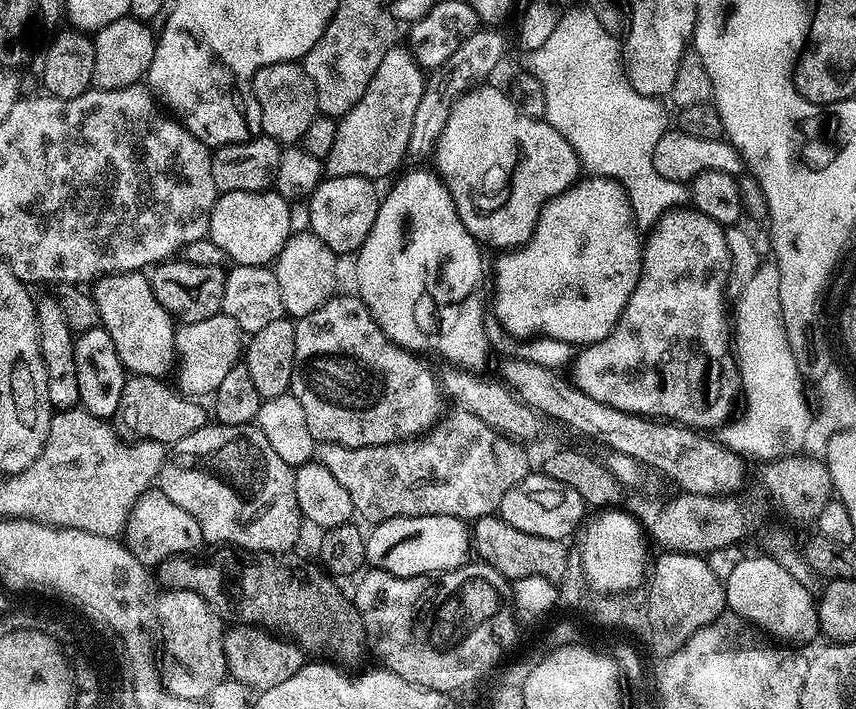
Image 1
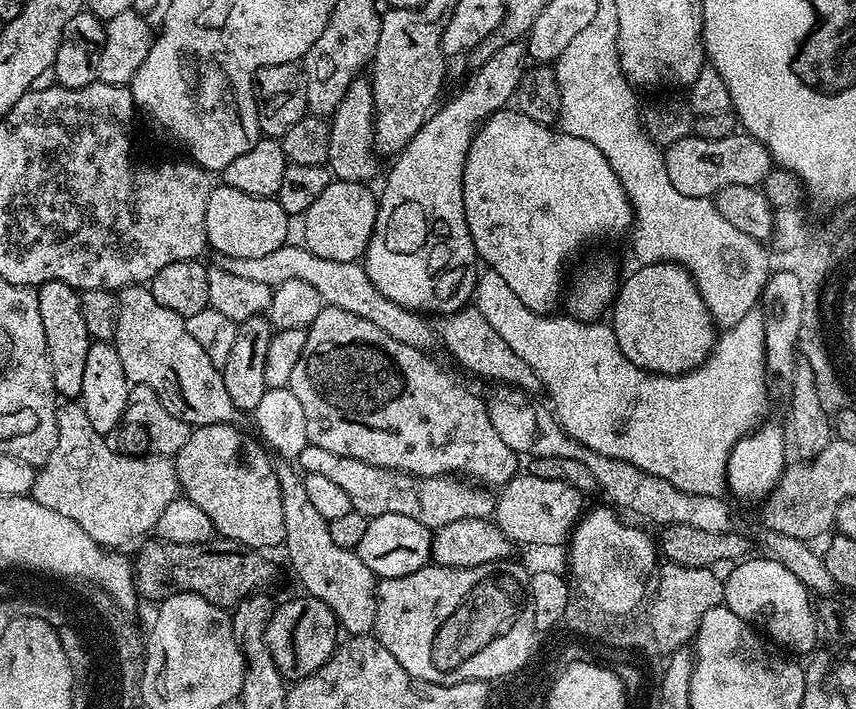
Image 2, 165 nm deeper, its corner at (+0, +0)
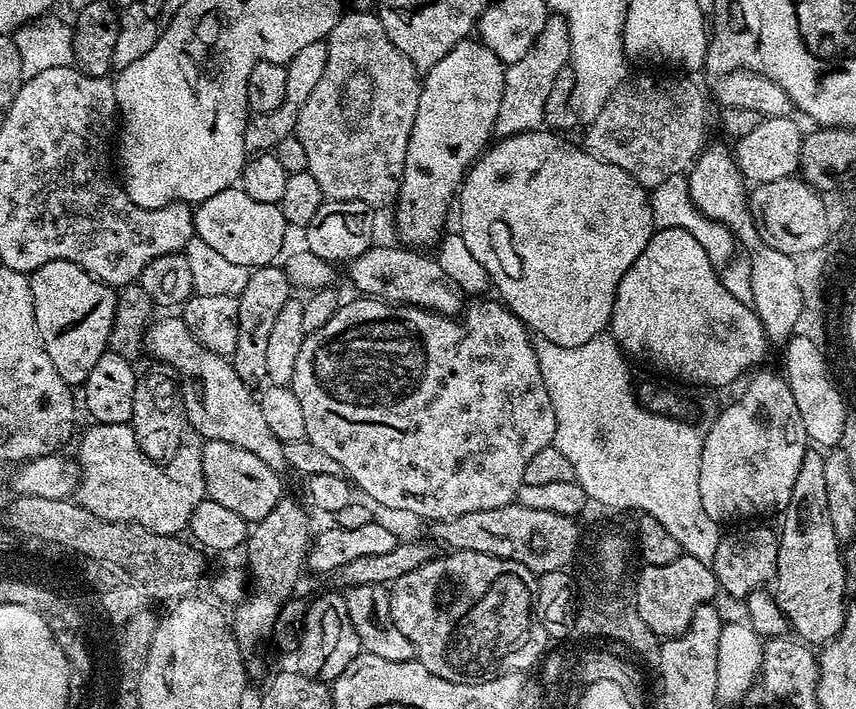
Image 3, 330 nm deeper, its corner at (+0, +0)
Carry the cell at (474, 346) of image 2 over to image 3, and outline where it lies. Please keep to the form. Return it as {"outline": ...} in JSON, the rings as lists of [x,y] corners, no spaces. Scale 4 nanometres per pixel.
{"outline":[[[373,243],[358,258],[347,261],[346,268],[352,282],[364,298],[384,300],[388,304],[409,304],[415,308],[428,308],[444,316],[459,317],[460,303],[466,300],[465,292],[458,283],[442,270],[436,258],[424,256],[423,251],[407,246],[395,248],[392,244]]]}

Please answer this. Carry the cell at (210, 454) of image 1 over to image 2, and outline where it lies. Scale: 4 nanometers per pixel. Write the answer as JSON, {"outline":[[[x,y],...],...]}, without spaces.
{"outline":[[[235,423],[193,427],[186,446],[174,457],[176,481],[187,500],[209,515],[213,529],[223,539],[257,550],[279,549],[286,534],[286,514],[282,512],[276,464],[255,435],[247,436],[236,427]]]}

